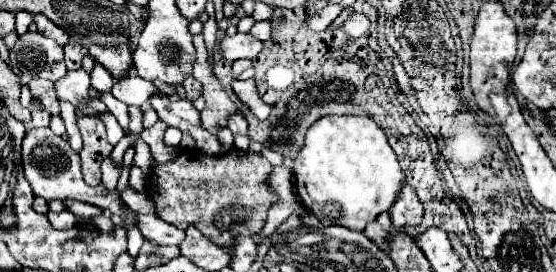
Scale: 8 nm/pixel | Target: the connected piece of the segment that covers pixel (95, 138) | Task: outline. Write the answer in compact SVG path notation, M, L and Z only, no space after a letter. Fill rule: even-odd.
M79 115L77 125L83 137L83 149L81 155L81 167L83 167L83 179L87 185L99 185L101 183L101 161L111 153L113 145L107 141L105 125L97 115Z

